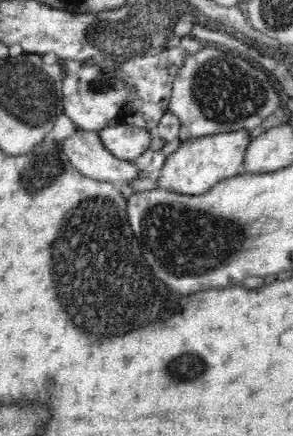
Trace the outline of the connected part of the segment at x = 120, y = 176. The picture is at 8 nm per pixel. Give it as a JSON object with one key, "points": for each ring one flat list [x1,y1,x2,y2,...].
{"points":[[77,131,56,141,57,146,67,154,72,167,91,179,120,186,140,178,140,170,133,162,116,158,103,146,99,132]]}

